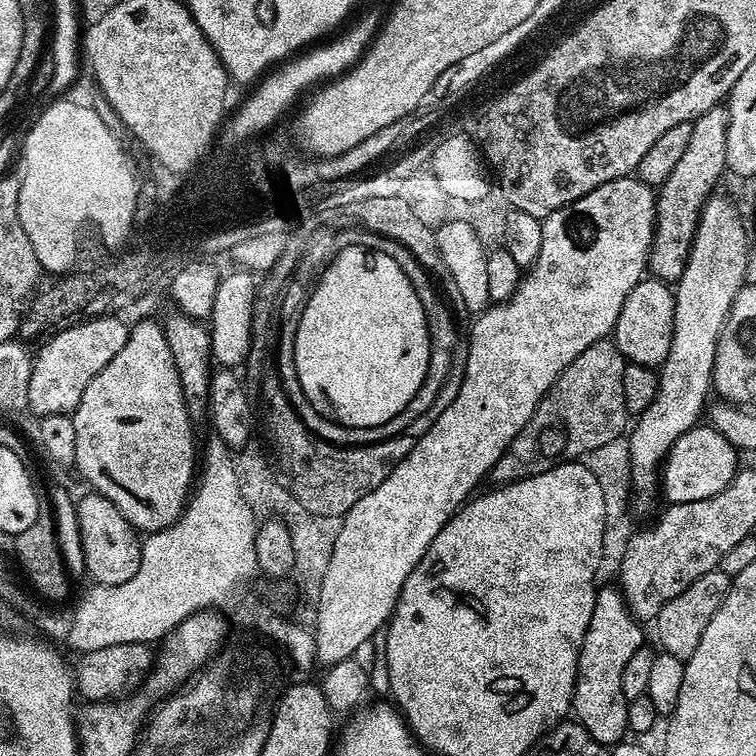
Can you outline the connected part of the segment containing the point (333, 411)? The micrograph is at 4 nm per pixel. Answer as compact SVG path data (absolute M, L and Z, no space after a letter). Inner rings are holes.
M349 244L348 247L339 249L336 255L332 257L329 261L327 267L319 275L318 279L315 281L314 287L311 289L310 295L306 302L306 306L302 310L300 315L300 321L298 322L298 330L296 331L296 337L294 338L294 366L297 367L298 379L302 384L302 390L305 391L306 398L310 400L314 409L324 415L328 420L332 420L335 423L341 424L342 426L348 427L376 427L380 423L390 422L391 419L394 419L396 416L401 415L405 411L407 404L412 398L419 392L419 388L423 384L423 380L426 378L427 372L427 363L430 362L430 338L427 334L427 322L426 314L423 312L422 303L418 300L418 295L414 292L414 286L410 284L410 279L406 278L406 274L402 272L402 267L398 266L397 262L394 262L394 259L390 258L389 255L376 252L374 249L363 248L357 244Z

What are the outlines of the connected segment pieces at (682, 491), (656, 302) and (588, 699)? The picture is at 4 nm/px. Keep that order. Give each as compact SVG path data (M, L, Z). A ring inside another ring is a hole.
M697 426L691 428L664 457L662 465L662 492L664 488L665 501L668 504L682 502L702 502L702 498L714 498L726 486L732 484L738 471L736 464L738 450L718 430L711 426ZM704 427L704 428L703 428Z
M642 278L626 294L618 322L614 329L614 339L625 361L656 368L663 364L666 354L670 354L670 338L674 338L674 306L676 293L663 280Z
M604 586L597 591L594 614L586 626L586 638L578 654L576 681L572 695L575 719L599 744L615 746L629 735L628 702L622 694L622 670L631 656L645 647L641 621L628 611L628 604L619 587Z

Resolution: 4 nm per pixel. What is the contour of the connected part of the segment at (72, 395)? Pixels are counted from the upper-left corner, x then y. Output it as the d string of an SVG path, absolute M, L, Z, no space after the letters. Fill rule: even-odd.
M119 315L95 316L83 319L80 323L72 324L68 328L53 331L43 341L40 349L32 356L32 369L29 380L29 409L36 411L37 417L63 416L75 412L78 402L82 402L82 394L86 394L86 386L106 370L110 358L126 346L130 328L120 321Z

